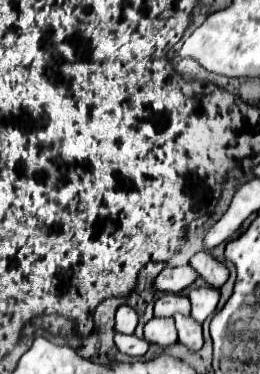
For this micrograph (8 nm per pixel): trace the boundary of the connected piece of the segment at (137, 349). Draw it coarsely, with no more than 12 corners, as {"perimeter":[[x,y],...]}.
{"perimeter":[[116,334],[116,348],[144,356],[148,342],[134,334]]}

